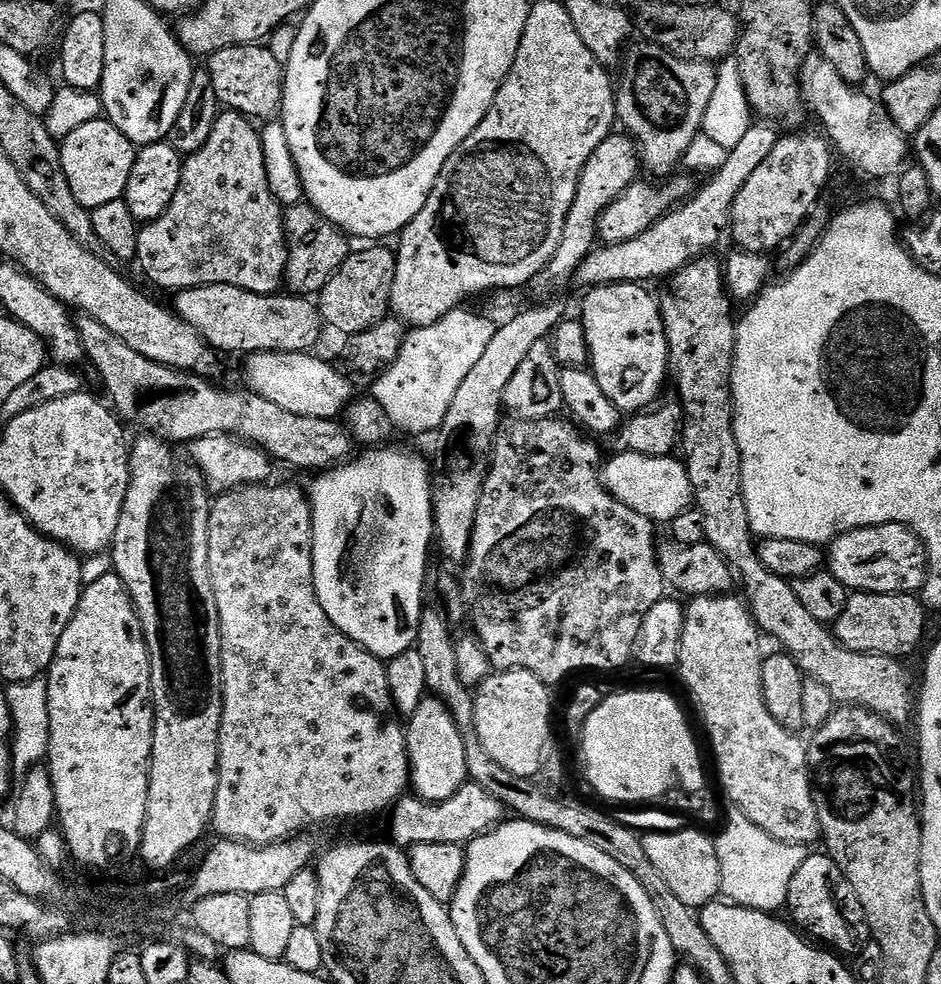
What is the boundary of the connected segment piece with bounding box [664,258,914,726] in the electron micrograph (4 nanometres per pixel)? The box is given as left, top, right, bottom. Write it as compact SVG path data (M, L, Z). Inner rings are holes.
M701 258L681 268L671 277L672 296L676 299L676 308L664 312L664 333L668 339L668 366L671 379L676 379L676 392L680 395L679 411L682 413L682 459L688 469L690 486L695 507L702 514L704 538L707 544L714 546L718 554L722 554L725 562L732 567L739 583L744 584L743 595L751 611L757 628L765 637L773 636L779 647L798 662L809 680L822 682L826 690L835 698L837 705L865 708L880 716L889 724L903 726L908 715L914 712L914 688L908 685L908 672L899 659L890 656L871 656L869 652L855 652L836 639L825 625L818 623L811 614L806 614L802 602L798 602L798 594L794 594L791 583L783 580L778 574L766 570L762 566L754 533L748 515L742 490L742 474L740 473L740 451L732 433L732 355L736 349L737 321L732 320L733 301L724 287L724 269L721 261Z

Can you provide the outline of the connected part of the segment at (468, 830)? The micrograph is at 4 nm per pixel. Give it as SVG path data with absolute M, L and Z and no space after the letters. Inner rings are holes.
M465 782L450 798L437 804L422 800L415 794L405 794L392 805L391 843L402 849L413 848L415 844L426 842L446 842L466 846L471 840L484 836L487 832L505 823L506 809L494 794L486 794L482 786Z

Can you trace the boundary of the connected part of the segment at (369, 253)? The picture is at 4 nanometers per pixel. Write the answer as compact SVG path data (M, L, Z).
M364 246L361 252L353 251L338 266L338 270L324 284L318 293L320 319L344 338L357 336L360 332L370 330L378 322L389 315L394 290L394 270L396 269L396 253L390 247Z

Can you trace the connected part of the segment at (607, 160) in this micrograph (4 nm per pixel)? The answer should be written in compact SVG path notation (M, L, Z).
M627 134L607 136L602 142L602 146L598 146L598 150L594 150L594 154L590 154L590 162L586 162L586 166L578 178L578 194L574 194L574 206L570 206L570 214L566 214L566 226L562 230L562 240L558 242L558 248L554 250L544 271L537 274L535 279L537 285L552 284L555 280L566 279L567 276L569 279L575 273L589 252L593 251L594 243L598 238L600 215L631 184L637 183L636 171L639 173L641 168L636 145L632 143L632 137Z

